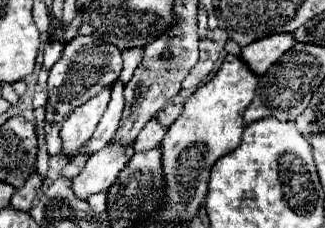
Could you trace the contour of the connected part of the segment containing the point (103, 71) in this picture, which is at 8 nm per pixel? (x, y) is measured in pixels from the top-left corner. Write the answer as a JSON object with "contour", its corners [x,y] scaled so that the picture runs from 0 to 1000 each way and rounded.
{"contour":[[[228,162],[191,224],[185,259],[166,276],[154,338],[148,338],[148,452],[142,452],[142,627],[148,627],[148,671],[172,680],[191,662],[191,618],[185,618],[185,557],[203,531],[203,504],[228,487],[240,461],[265,452],[265,434],[283,434],[314,399],[314,382],[345,373],[369,311],[375,311],[375,241],[363,206],[326,197],[326,189],[265,189],[271,162]]]}

